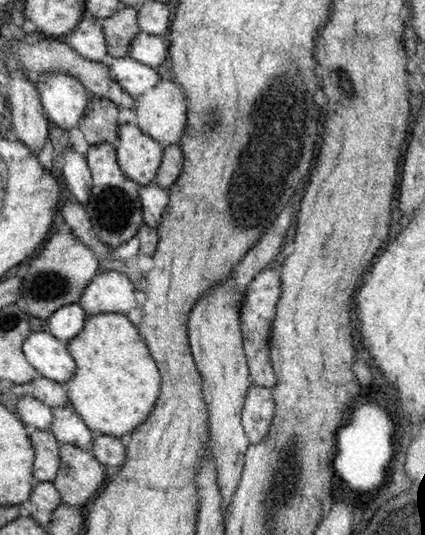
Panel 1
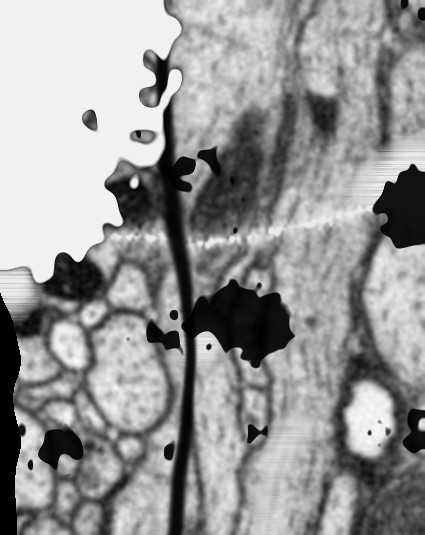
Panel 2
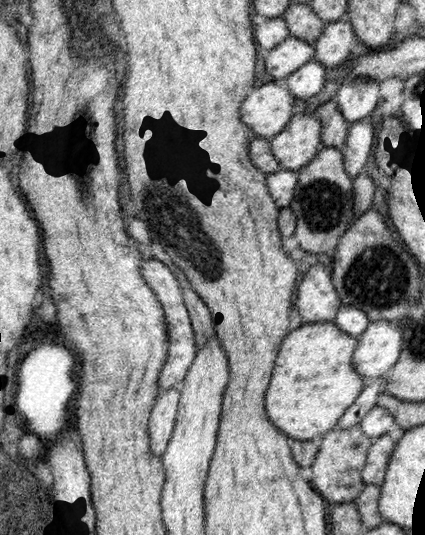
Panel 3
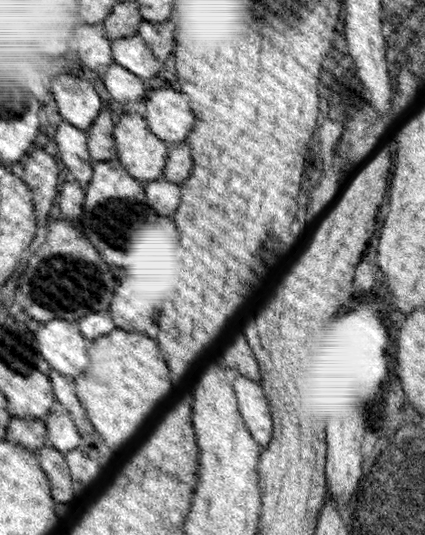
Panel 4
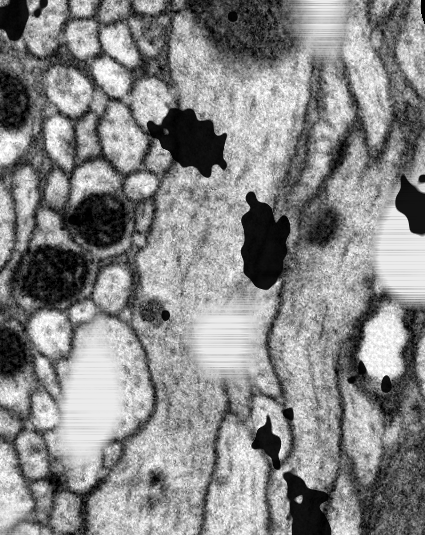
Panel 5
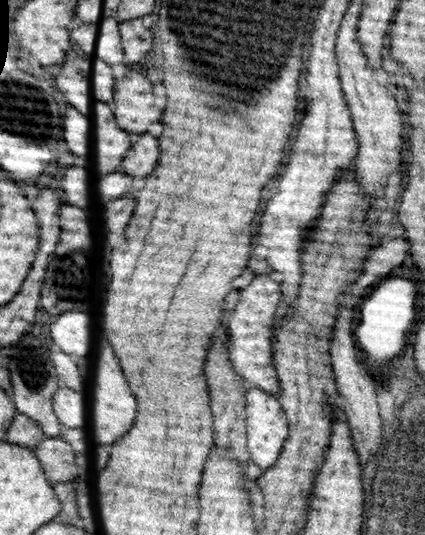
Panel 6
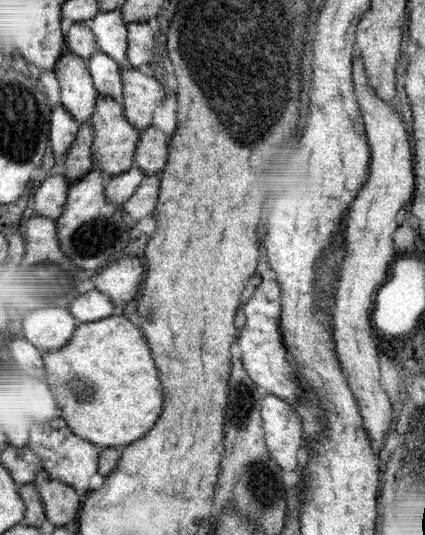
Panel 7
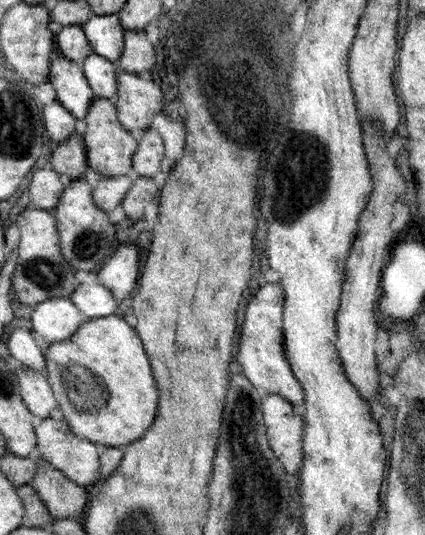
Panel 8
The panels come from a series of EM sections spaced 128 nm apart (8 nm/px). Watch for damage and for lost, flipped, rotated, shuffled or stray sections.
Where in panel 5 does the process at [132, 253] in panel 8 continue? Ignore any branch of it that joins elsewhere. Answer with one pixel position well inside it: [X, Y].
[112, 293]

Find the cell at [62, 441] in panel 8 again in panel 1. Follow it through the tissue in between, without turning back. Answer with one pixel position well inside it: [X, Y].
[81, 477]

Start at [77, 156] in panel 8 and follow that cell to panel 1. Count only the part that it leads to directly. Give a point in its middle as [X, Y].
[101, 125]

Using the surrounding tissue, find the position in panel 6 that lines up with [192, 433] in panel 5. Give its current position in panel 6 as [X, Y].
[177, 435]

